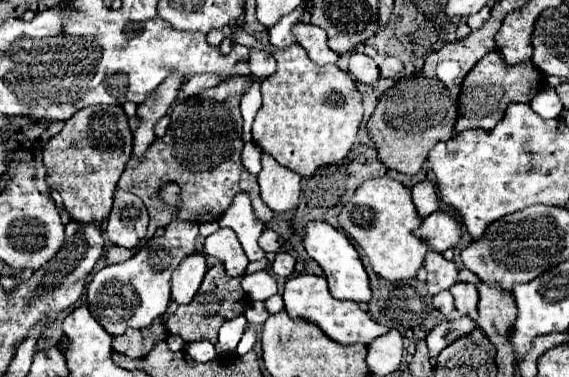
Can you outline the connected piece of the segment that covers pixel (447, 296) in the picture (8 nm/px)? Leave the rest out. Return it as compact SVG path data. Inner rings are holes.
M443 290L443 292L439 292L437 296L433 296L433 306L437 306L437 310L441 310L445 316L449 316L449 314L455 310L451 292L449 292L449 290Z

